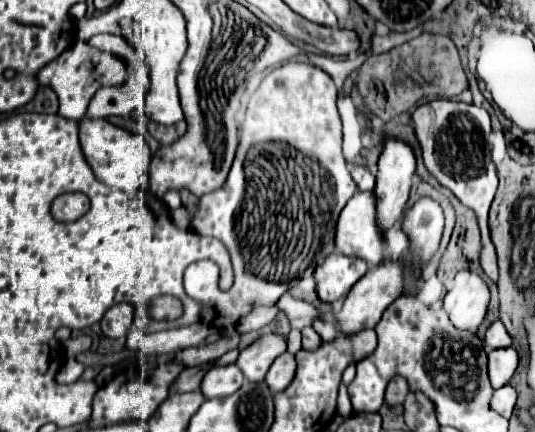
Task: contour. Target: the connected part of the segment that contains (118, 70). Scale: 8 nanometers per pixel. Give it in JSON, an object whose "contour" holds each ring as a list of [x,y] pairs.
{"contour":[[[79,42],[75,48],[65,50],[53,62],[43,66],[37,72],[37,82],[47,84],[57,92],[57,96],[59,96],[57,114],[59,116],[63,116],[67,120],[81,120],[85,116],[87,104],[89,104],[91,96],[97,92],[97,88],[101,88],[103,84],[121,84],[127,78],[127,74],[129,74],[127,66],[119,58],[95,50],[87,42]]]}

